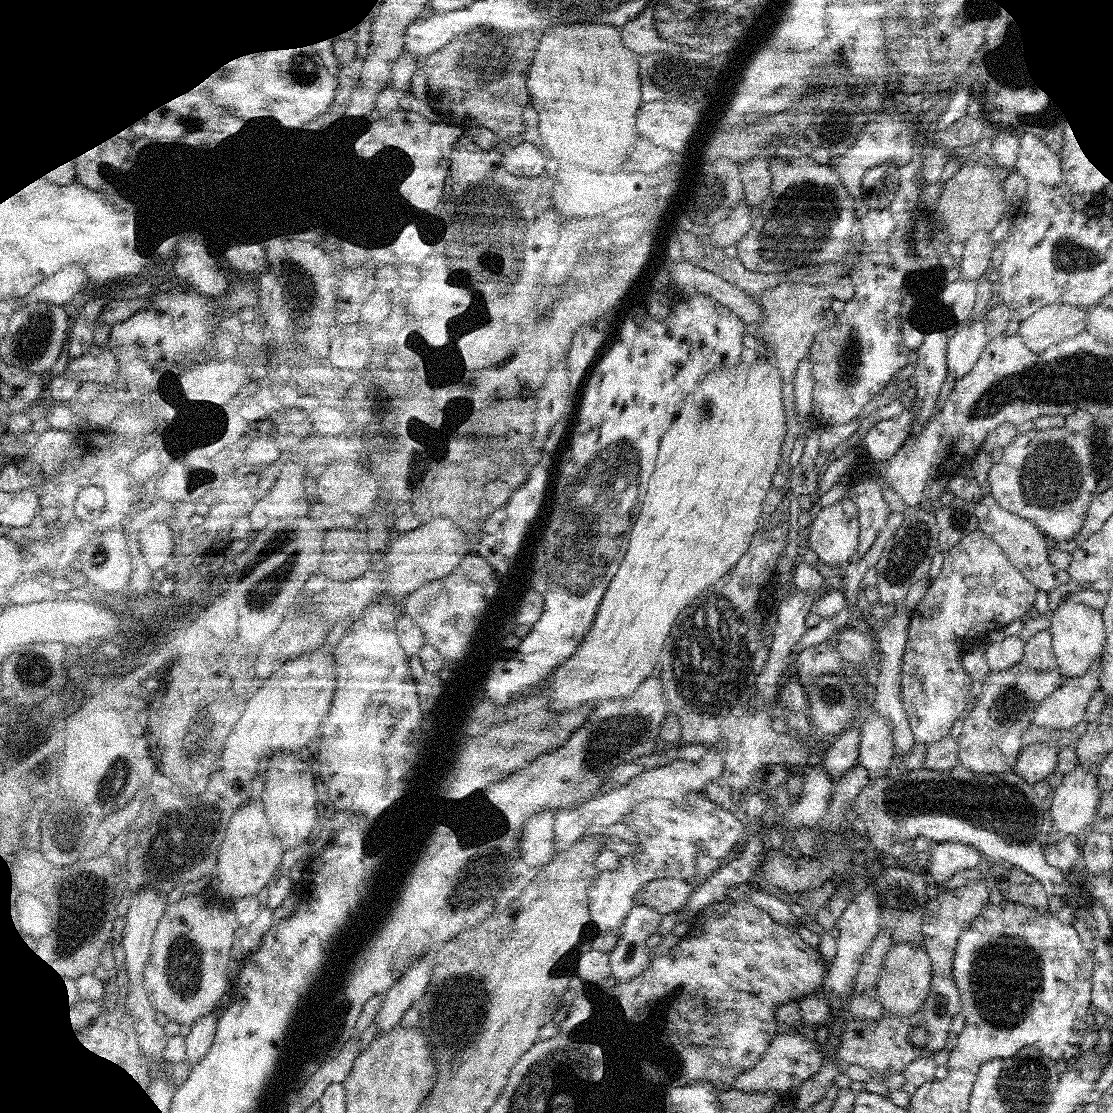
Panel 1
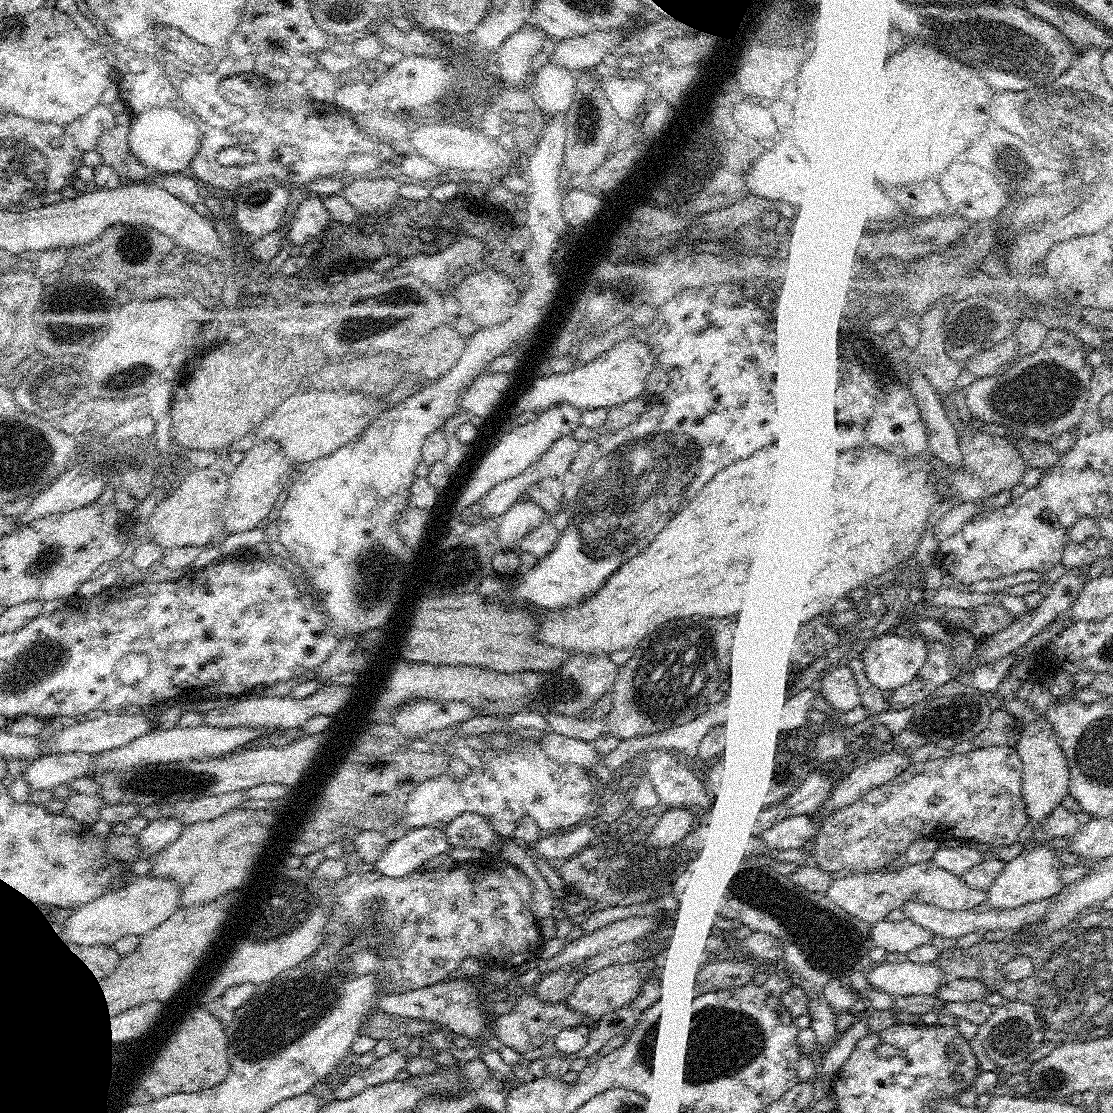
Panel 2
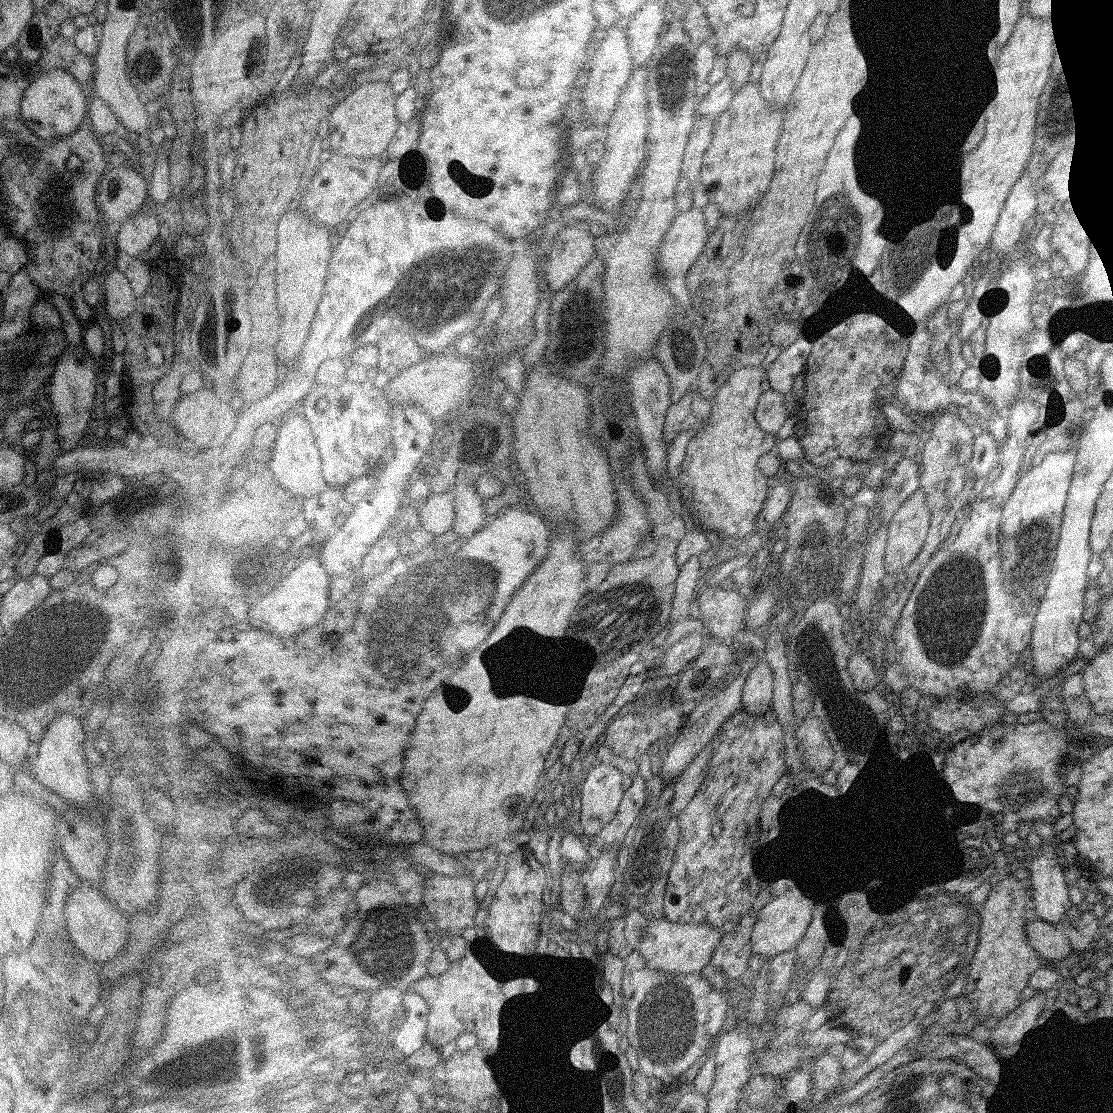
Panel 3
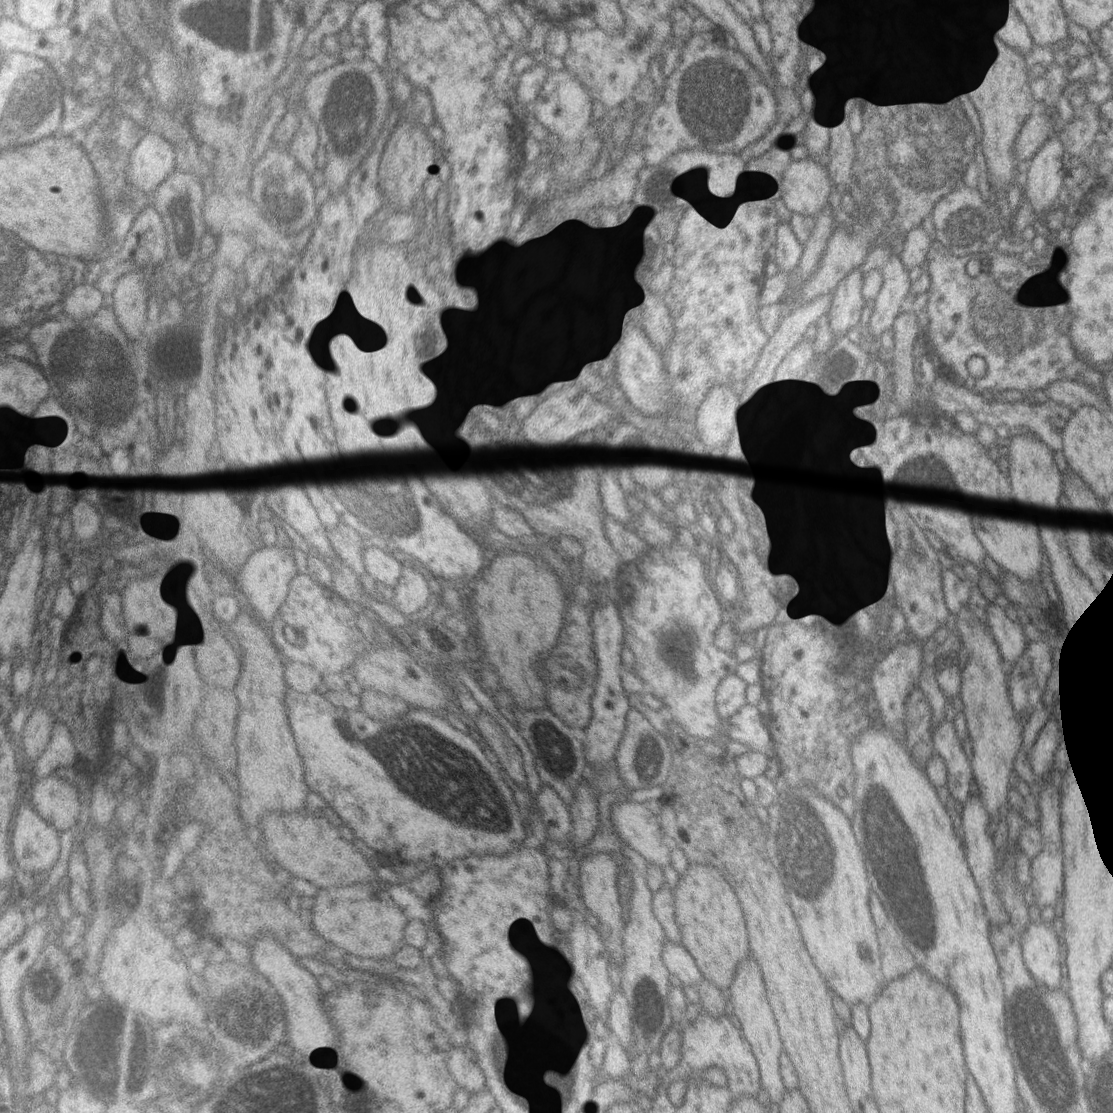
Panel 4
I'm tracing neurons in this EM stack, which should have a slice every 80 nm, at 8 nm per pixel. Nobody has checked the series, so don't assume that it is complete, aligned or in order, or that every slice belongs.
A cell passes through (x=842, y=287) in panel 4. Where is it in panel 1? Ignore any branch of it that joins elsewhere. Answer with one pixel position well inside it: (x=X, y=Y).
(x=1034, y=764)

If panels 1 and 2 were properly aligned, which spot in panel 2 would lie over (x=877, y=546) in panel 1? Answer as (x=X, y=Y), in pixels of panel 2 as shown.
(x=920, y=698)

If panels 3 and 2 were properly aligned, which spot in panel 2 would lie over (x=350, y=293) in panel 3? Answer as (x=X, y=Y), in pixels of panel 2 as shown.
(x=362, y=478)

